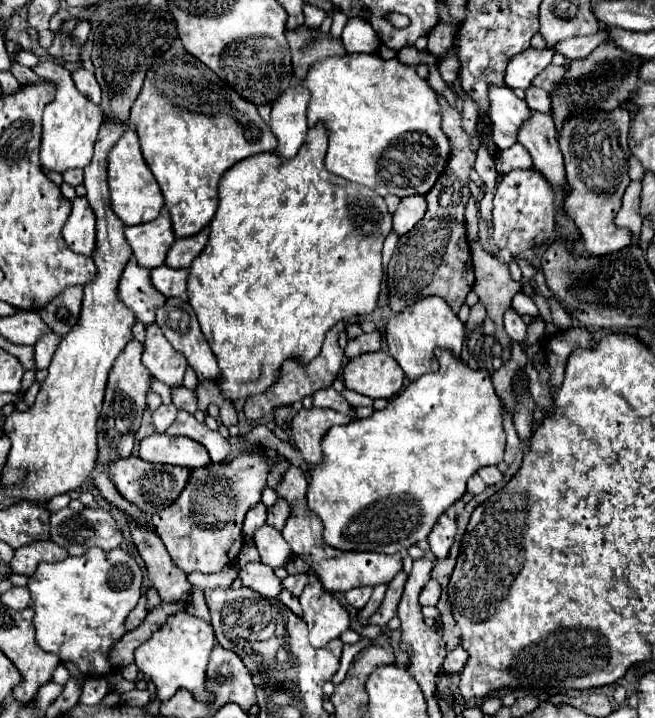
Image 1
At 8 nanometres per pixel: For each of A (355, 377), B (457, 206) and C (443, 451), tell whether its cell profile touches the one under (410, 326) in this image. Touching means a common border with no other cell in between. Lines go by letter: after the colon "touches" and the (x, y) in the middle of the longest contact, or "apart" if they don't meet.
A: touches (398, 363)
B: touches (430, 295)
C: touches (437, 361)

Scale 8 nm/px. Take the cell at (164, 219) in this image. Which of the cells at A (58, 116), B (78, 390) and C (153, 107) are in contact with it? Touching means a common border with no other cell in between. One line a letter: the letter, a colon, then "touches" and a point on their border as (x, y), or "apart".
A: apart
B: touches (127, 241)
C: touches (171, 220)

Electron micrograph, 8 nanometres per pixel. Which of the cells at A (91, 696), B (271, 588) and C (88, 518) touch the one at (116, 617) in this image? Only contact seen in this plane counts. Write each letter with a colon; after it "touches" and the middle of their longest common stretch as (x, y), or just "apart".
A: touches (95, 675)
B: apart
C: touches (93, 547)

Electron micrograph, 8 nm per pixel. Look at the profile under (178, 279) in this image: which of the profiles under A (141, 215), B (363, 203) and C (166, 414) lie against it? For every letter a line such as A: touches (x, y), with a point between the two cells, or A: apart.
A: apart
B: touches (186, 284)
C: apart

